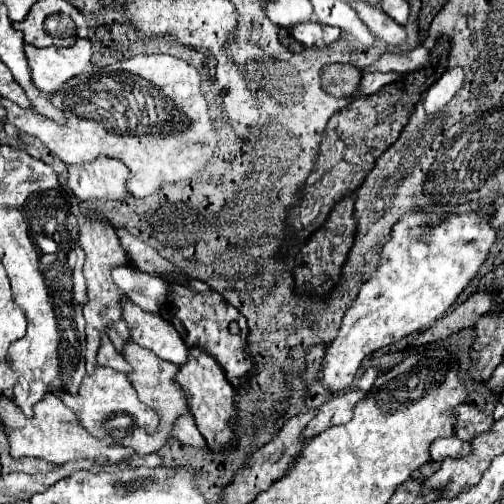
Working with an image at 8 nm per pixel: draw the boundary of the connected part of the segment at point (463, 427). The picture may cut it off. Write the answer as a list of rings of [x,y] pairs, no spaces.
[[[471,404],[455,406],[455,426],[459,428],[459,432],[455,436],[459,436],[461,440],[471,442],[475,436],[479,436],[491,424],[493,424],[493,420],[487,412],[481,412]]]

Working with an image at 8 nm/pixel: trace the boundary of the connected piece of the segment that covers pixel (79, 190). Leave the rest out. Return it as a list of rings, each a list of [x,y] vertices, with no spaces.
[[[97,156],[95,160],[87,162],[87,164],[73,164],[73,166],[67,166],[69,174],[67,174],[67,184],[69,188],[73,190],[73,194],[79,198],[79,200],[117,200],[117,202],[123,202],[129,194],[127,186],[125,186],[125,180],[127,180],[127,166],[115,158],[107,158],[107,156]]]

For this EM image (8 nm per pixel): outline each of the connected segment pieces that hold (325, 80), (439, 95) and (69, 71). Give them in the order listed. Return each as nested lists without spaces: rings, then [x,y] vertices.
[[[351,64],[325,66],[321,74],[323,90],[327,90],[331,96],[337,96],[337,98],[355,94],[359,80],[361,80],[361,70],[357,70]]]
[[[451,68],[447,70],[435,84],[431,84],[431,88],[425,92],[423,96],[423,106],[429,114],[439,112],[453,96],[455,92],[461,88],[463,84],[463,70],[461,68]]]
[[[85,38],[75,40],[69,48],[35,48],[31,44],[23,46],[31,80],[43,92],[51,94],[59,90],[69,78],[91,68],[91,42]]]

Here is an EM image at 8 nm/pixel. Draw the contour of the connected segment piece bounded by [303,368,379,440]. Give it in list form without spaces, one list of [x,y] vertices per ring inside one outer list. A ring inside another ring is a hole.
[[[377,368],[365,370],[365,374],[361,376],[359,384],[357,384],[353,390],[349,390],[349,392],[345,392],[345,394],[339,394],[339,396],[333,396],[329,402],[325,402],[325,404],[319,408],[317,416],[315,416],[315,418],[309,422],[309,426],[303,430],[303,438],[307,440],[307,438],[313,438],[315,434],[321,432],[319,426],[311,426],[311,424],[333,424],[333,426],[337,426],[337,424],[349,422],[349,420],[353,418],[353,408],[355,408],[355,404],[369,392],[369,388],[373,386],[377,374],[379,374]]]

